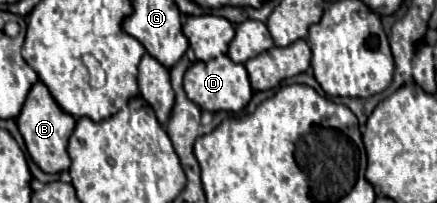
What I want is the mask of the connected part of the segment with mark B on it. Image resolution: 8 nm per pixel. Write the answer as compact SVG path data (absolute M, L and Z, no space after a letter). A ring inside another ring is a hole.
M36 82L32 86L16 124L26 142L26 150L30 154L30 158L42 172L58 174L58 172L64 172L70 168L70 156L68 156L66 146L68 146L68 138L76 126L76 120L56 104L56 100L52 98L52 94L48 92L48 88L42 82Z

